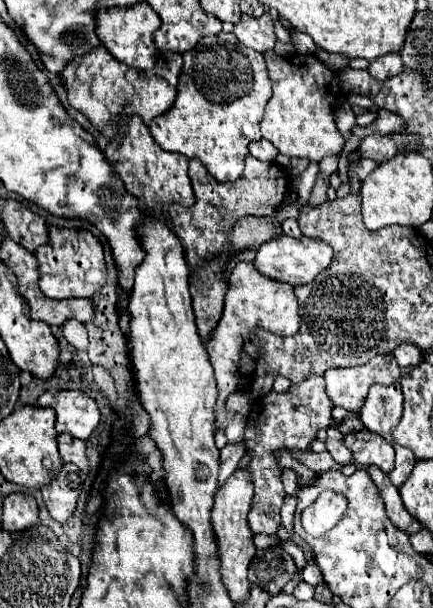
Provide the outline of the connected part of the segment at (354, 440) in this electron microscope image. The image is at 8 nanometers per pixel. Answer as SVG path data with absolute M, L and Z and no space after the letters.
M370 431L350 433L344 437L344 443L352 451L352 459L360 467L376 465L384 473L390 473L394 469L394 447L380 435Z

